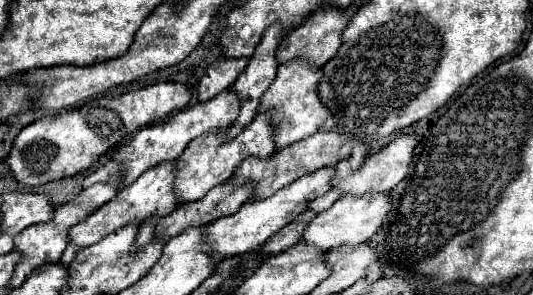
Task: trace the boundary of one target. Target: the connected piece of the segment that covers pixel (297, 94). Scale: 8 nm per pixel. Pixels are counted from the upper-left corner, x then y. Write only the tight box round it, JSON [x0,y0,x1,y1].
[259,59,331,151]

